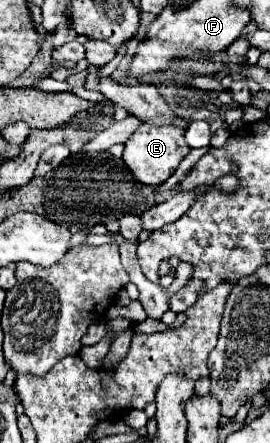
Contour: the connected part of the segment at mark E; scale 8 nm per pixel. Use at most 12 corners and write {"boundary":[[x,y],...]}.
{"boundary":[[141,123],[123,161],[157,187],[191,151],[185,129]]}

